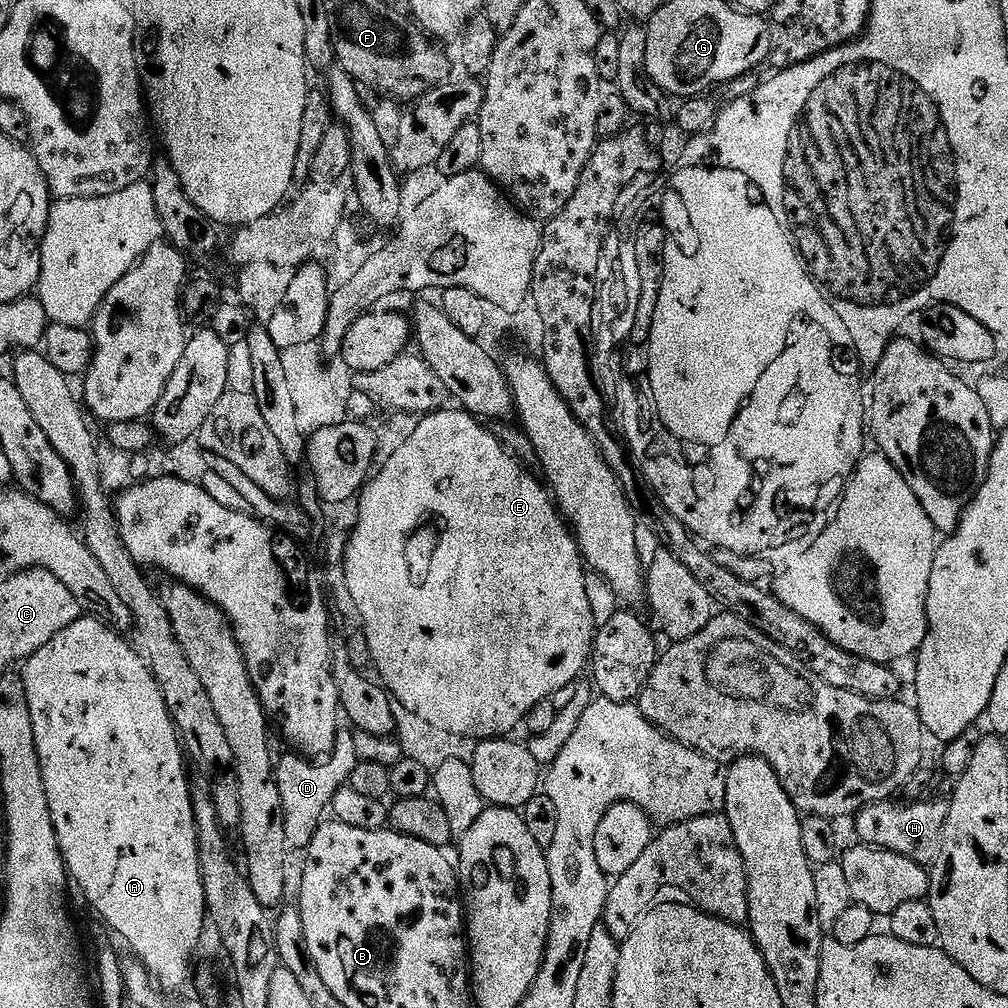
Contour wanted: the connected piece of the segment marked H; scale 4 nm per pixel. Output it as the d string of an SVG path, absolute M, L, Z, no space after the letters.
M935 798L916 803L896 803L895 799L880 800L876 804L867 804L856 813L859 843L870 848L881 848L887 852L902 854L925 866L935 864L940 853L940 843L946 826L949 801Z

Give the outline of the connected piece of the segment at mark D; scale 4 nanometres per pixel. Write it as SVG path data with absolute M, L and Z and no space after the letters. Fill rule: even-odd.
M340 738L323 762L313 762L299 754L287 755L275 761L278 794L282 794L282 814L286 814L286 842L289 849L307 850L310 842L314 842L314 834L318 834L318 826L324 823L326 813L331 809L334 794L352 779L358 762L356 751L350 738Z

